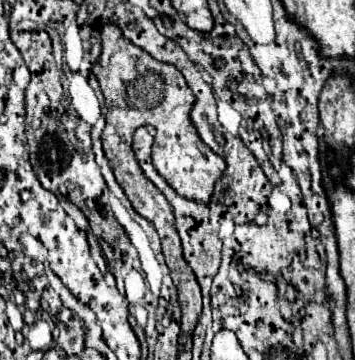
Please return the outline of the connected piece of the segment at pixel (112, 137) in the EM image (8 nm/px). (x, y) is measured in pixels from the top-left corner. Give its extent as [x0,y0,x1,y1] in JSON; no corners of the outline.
[93,24,225,204]

